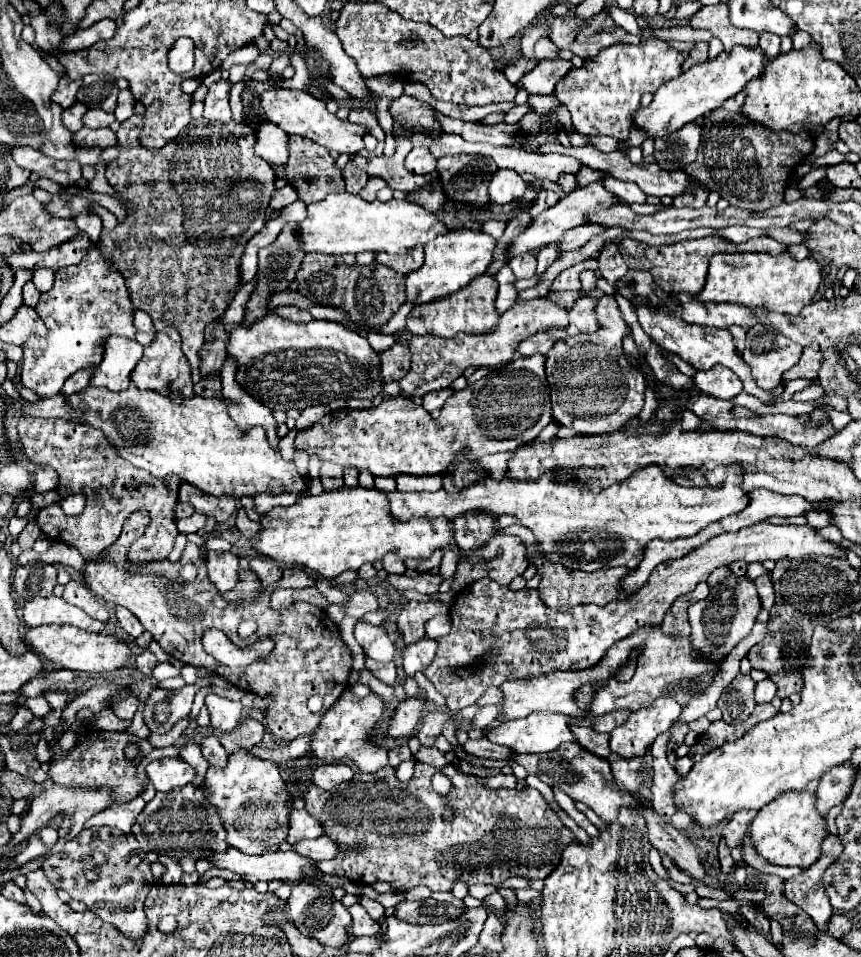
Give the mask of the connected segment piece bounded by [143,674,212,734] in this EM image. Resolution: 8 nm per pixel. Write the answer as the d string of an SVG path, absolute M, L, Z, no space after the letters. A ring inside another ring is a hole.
M209 674L203 678L199 678L195 684L186 684L180 689L156 689L155 692L147 698L145 708L143 708L143 720L145 720L145 724L149 726L149 730L151 730L151 732L159 732L159 734L171 732L173 726L175 726L181 718L189 716L195 691L197 692L199 689L208 686L211 676L212 675ZM165 699L169 700L170 703L171 718L169 718L165 724L157 724L157 722L153 722L153 706L155 706L155 702Z

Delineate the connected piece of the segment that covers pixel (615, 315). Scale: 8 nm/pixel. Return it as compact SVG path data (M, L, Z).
M603 296L597 302L597 318L601 322L601 338L613 346L621 346L621 340L631 334L631 328L623 322L621 312L613 296Z

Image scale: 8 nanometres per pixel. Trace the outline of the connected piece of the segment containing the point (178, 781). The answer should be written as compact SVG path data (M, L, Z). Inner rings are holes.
M179 758L153 760L145 770L157 792L171 792L173 788L181 788L195 778L195 770Z

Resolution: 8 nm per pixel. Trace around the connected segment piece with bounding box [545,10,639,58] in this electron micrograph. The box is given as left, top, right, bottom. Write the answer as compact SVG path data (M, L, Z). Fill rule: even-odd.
M607 10L595 14L593 18L589 18L585 22L587 22L587 26L577 30L575 16L561 16L561 18L549 16L545 20L545 24L551 26L551 32L549 32L551 42L557 48L569 50L581 58L595 56L601 48L607 48L611 44L619 44L619 42L637 44L639 42L637 36L631 36L621 26L617 26ZM605 28L615 28L615 30L605 32Z

